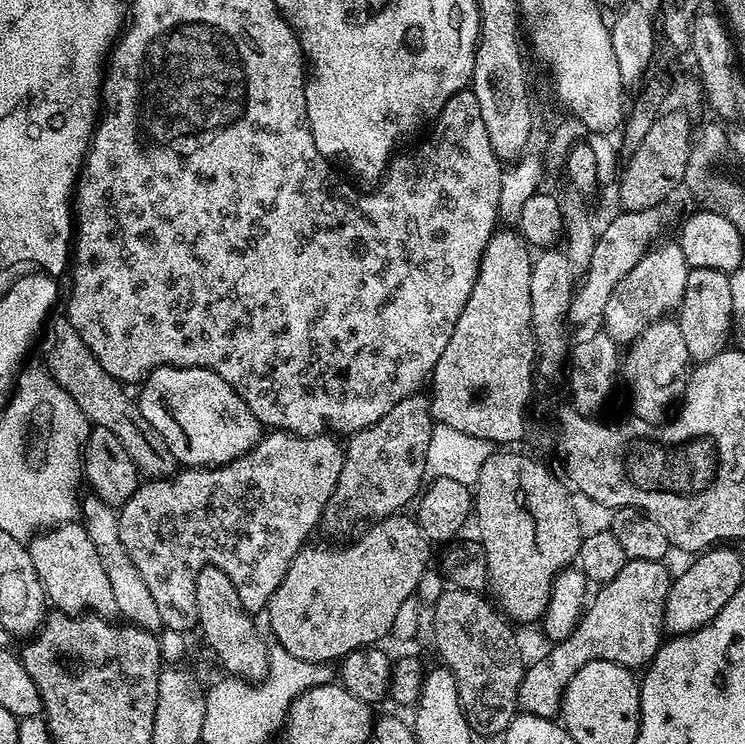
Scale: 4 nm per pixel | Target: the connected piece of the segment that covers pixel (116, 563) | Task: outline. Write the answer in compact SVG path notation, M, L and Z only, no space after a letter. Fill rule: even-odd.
M90 494L81 501L81 515L82 523L91 541L94 542L94 548L98 552L103 569L106 570L106 576L113 587L116 612L119 615L122 614L121 617L125 621L135 624L137 628L159 633L163 629L160 613L150 589L122 544L119 532L119 515L115 507L107 505L97 496Z

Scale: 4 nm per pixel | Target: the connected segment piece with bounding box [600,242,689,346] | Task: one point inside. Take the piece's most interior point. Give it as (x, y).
(656, 283)

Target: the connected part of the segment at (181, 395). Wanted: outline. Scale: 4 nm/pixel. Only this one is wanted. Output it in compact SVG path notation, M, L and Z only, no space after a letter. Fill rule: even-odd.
M164 366L154 370L139 385L138 403L142 418L162 434L177 465L220 468L244 456L259 443L262 425L246 402L214 370Z

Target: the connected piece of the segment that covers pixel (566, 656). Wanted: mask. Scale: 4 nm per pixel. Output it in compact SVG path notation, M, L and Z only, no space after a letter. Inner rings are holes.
M629 560L614 574L610 583L603 585L596 597L587 601L583 609L583 615L576 624L576 628L564 640L555 641L551 645L545 656L537 658L533 664L529 663L524 670L524 677L518 689L516 703L521 713L529 716L555 717L560 710L560 704L564 700L564 691L582 666L586 662L595 660L605 660L621 664L623 668L640 670L645 667L656 656L662 643L662 633L664 632L664 603L668 597L668 586L670 575L664 569L665 565L659 560Z

